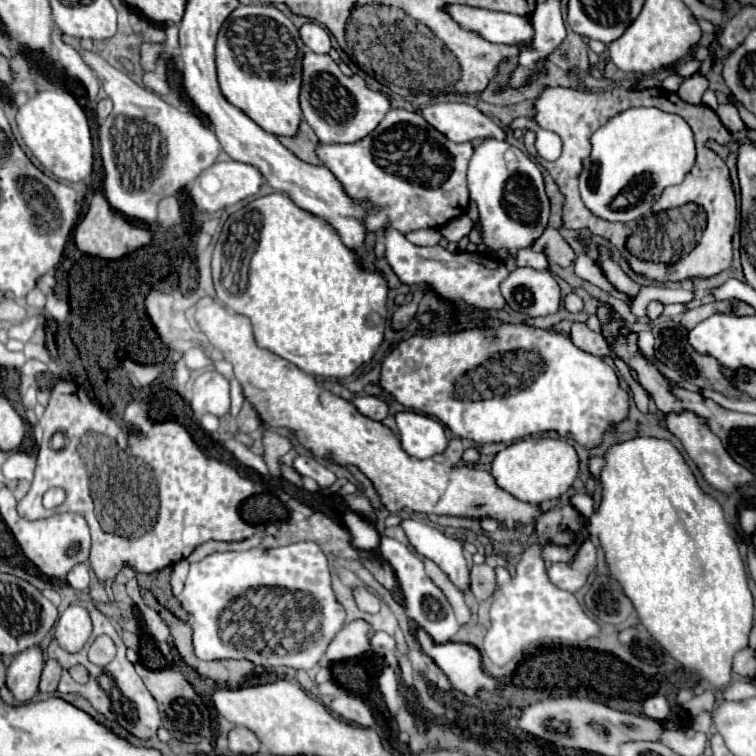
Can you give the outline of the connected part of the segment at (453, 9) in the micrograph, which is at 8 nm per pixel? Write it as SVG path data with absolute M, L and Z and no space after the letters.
M449 5L449 13L461 27L477 31L481 37L485 37L491 43L525 47L531 45L535 37L531 19L523 15L497 13L467 5Z

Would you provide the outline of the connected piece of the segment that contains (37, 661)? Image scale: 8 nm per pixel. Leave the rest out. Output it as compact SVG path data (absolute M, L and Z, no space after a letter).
M33 645L21 651L7 669L7 687L13 691L17 701L31 701L39 687L39 677L43 671L43 651Z

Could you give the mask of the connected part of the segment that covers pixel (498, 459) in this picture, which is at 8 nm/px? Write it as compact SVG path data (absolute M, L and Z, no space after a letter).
M551 437L515 441L499 451L491 463L491 475L495 477L495 483L525 503L543 503L561 497L573 485L577 473L579 459L575 449L567 441Z

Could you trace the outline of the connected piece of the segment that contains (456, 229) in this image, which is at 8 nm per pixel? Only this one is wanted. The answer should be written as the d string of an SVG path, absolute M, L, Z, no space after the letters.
M461 215L461 217L453 219L453 221L449 221L445 227L441 227L441 235L447 241L459 241L459 239L467 237L473 227L475 227L473 219L469 215Z

